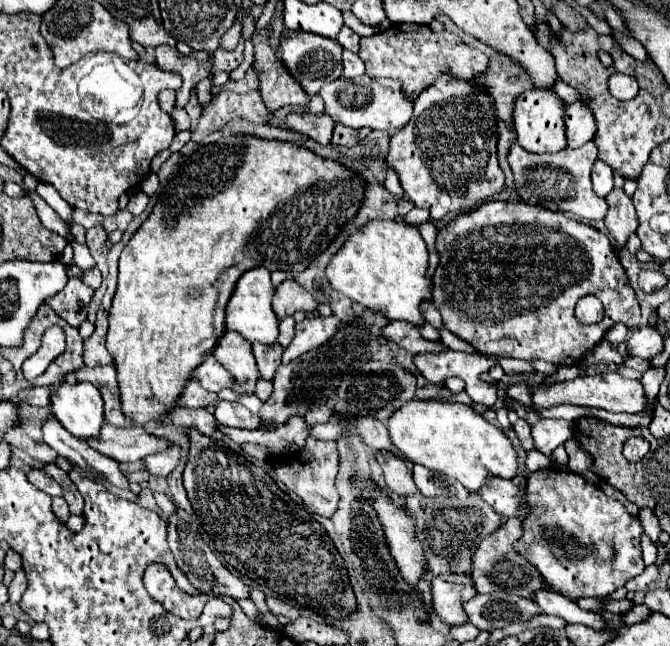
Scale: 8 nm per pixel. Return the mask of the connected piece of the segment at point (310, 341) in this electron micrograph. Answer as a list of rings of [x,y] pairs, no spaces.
[[[335,315],[311,317],[311,319],[305,319],[303,323],[297,323],[295,339],[285,349],[283,363],[289,363],[289,361],[297,359],[299,355],[303,355],[311,349],[317,349],[319,345],[329,341],[335,335],[335,331],[339,329],[339,325],[341,325],[341,321]]]

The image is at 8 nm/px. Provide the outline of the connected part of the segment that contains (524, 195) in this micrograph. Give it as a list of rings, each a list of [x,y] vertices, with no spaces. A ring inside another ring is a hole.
[[[513,141],[509,147],[509,155],[507,155],[509,167],[511,167],[513,177],[515,177],[515,193],[517,193],[519,201],[523,201],[527,205],[541,205],[541,207],[553,209],[553,211],[571,211],[573,215],[583,217],[583,219],[603,219],[607,213],[607,203],[603,197],[597,197],[591,189],[591,167],[593,167],[595,159],[597,159],[597,147],[593,141],[587,141],[579,149],[567,147],[559,153],[551,153],[551,155],[529,153],[523,147],[519,147],[517,141]]]

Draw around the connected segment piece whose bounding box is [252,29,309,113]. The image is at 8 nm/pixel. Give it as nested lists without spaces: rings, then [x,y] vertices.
[[[261,29],[253,37],[254,62],[252,64],[261,77],[261,97],[267,109],[273,113],[275,109],[287,105],[305,105],[309,97],[293,81],[293,77],[283,69],[275,51],[267,45],[267,29]]]

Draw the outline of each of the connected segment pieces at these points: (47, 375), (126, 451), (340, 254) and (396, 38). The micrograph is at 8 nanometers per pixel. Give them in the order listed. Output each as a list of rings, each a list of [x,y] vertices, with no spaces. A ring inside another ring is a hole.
[[[63,323],[59,325],[65,331],[65,351],[57,359],[51,361],[47,371],[33,379],[33,385],[57,385],[65,379],[65,375],[75,373],[77,369],[83,367],[83,339],[79,335],[79,329]]]
[[[107,423],[103,425],[99,437],[95,437],[95,441],[89,439],[87,443],[93,449],[97,449],[99,453],[103,453],[119,463],[141,461],[147,455],[167,451],[171,445],[167,439],[147,433],[143,427],[137,427],[137,425],[115,427],[115,425],[107,425]]]
[[[375,219],[375,221],[367,221],[361,229],[357,229],[353,235],[349,235],[345,239],[341,249],[327,263],[325,277],[329,279],[329,283],[335,291],[361,303],[365,309],[379,311],[391,321],[405,319],[413,325],[419,325],[419,323],[423,323],[423,319],[419,315],[419,303],[423,299],[431,299],[431,289],[429,289],[431,283],[425,279],[425,271],[427,271],[427,247],[425,247],[425,241],[423,241],[419,229],[413,225],[407,225],[405,221]]]
[[[391,25],[387,35],[373,35],[361,39],[359,57],[365,63],[365,73],[371,77],[393,77],[401,81],[407,99],[417,97],[423,89],[433,85],[441,73],[451,73],[455,79],[475,79],[487,69],[487,57],[467,47],[461,37],[451,31],[435,33],[427,25]]]

